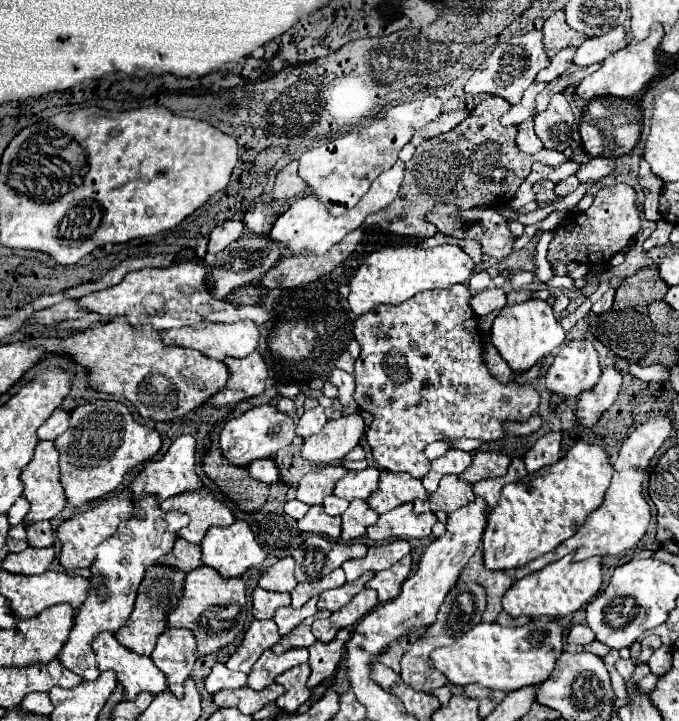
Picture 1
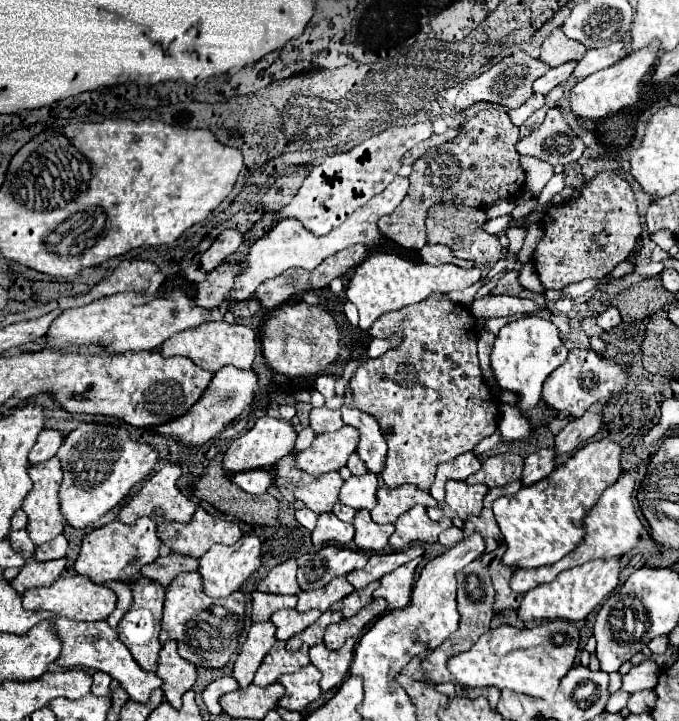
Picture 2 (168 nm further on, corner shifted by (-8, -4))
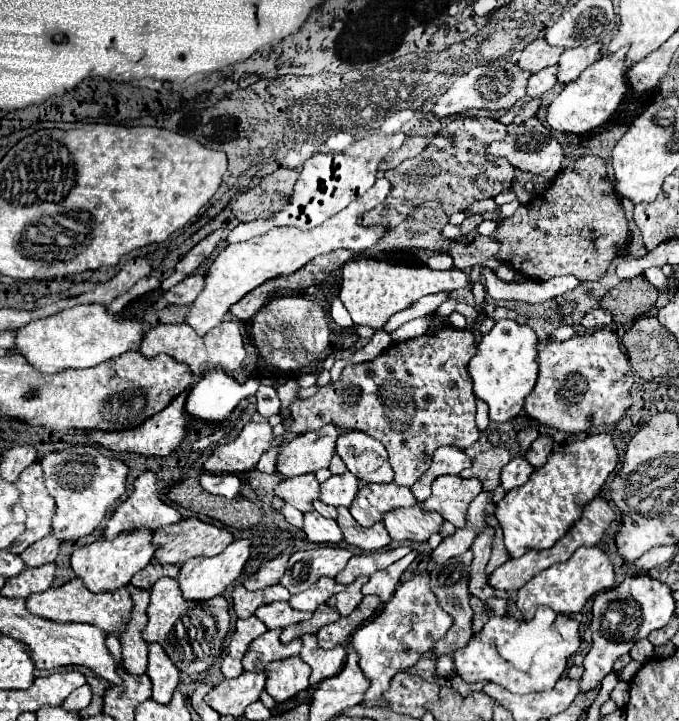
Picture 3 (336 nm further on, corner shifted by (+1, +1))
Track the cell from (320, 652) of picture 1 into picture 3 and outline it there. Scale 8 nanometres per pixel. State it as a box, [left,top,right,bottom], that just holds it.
[301,633,345,685]

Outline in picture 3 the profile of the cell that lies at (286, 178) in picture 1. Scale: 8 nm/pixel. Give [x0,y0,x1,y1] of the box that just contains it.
[233,169,297,221]

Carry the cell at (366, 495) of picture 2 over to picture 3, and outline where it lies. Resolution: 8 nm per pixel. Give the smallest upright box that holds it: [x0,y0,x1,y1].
[321,473,359,507]

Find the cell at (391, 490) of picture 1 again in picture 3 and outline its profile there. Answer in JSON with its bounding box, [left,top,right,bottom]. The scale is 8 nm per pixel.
[349,483,417,527]

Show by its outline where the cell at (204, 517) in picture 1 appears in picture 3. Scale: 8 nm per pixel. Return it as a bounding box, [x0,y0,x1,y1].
[153,517,233,563]

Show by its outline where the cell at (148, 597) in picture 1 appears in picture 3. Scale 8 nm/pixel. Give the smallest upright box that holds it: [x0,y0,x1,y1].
[121,585,149,675]

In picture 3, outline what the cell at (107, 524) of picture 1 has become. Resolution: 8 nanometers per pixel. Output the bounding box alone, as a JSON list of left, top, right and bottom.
[71,527,157,593]

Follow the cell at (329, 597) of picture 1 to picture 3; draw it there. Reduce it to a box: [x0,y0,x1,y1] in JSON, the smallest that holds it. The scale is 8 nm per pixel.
[331,575,369,615]

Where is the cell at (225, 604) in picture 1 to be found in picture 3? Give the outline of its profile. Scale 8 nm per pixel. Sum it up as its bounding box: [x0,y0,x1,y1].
[143,577,229,675]

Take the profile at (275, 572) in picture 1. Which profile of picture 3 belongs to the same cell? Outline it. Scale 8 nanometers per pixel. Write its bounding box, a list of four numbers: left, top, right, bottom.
[243,555,287,591]

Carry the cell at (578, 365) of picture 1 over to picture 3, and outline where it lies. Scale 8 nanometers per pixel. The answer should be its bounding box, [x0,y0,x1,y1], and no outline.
[525,329,635,433]

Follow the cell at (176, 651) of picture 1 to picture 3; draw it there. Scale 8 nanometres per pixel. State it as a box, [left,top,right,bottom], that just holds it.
[147,643,179,703]

